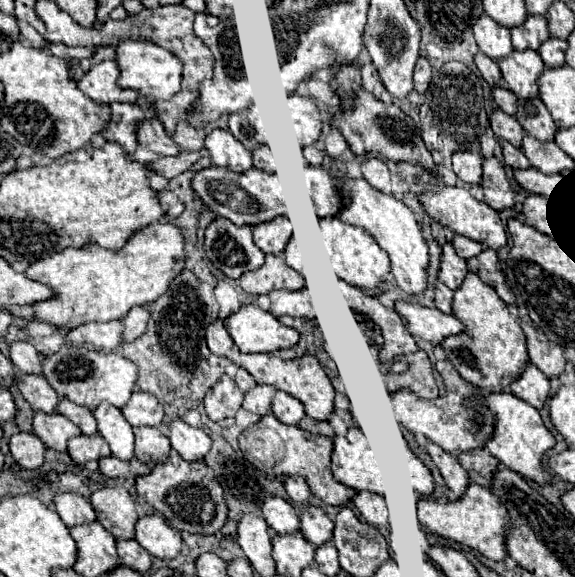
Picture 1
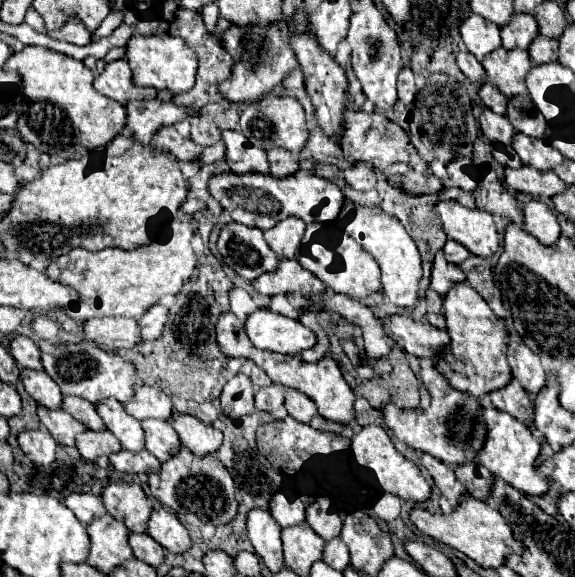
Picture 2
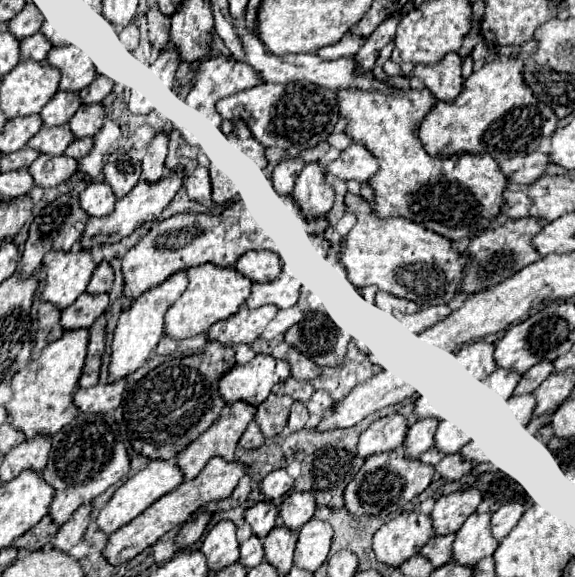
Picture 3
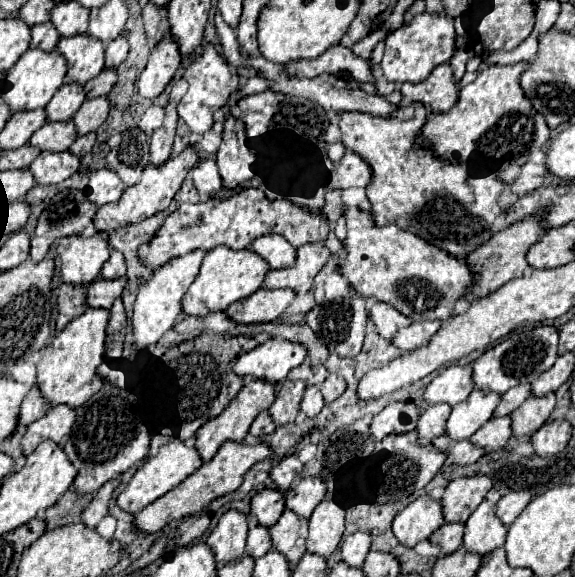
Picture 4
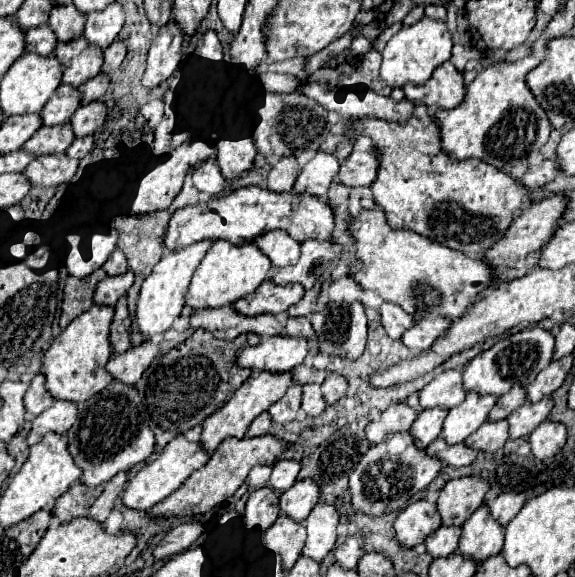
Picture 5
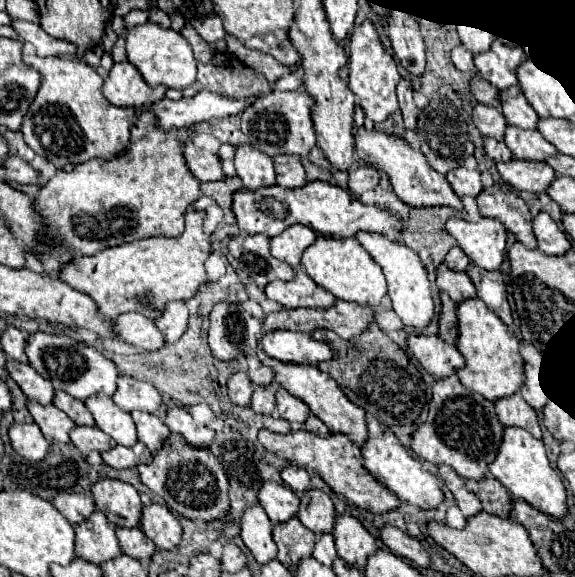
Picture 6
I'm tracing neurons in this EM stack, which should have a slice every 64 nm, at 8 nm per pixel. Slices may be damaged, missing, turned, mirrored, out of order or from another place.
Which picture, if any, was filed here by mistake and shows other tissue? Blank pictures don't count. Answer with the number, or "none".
none

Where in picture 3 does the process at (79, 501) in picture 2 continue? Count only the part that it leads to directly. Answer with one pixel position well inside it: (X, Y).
(504, 520)

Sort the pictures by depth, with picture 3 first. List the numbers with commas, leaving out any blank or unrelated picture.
3, 4, 5, 6, 2, 1

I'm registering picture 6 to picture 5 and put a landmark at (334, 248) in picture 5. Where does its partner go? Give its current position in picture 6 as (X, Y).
(240, 248)

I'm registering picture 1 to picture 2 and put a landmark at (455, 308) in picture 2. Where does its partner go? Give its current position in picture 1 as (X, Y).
(472, 304)

